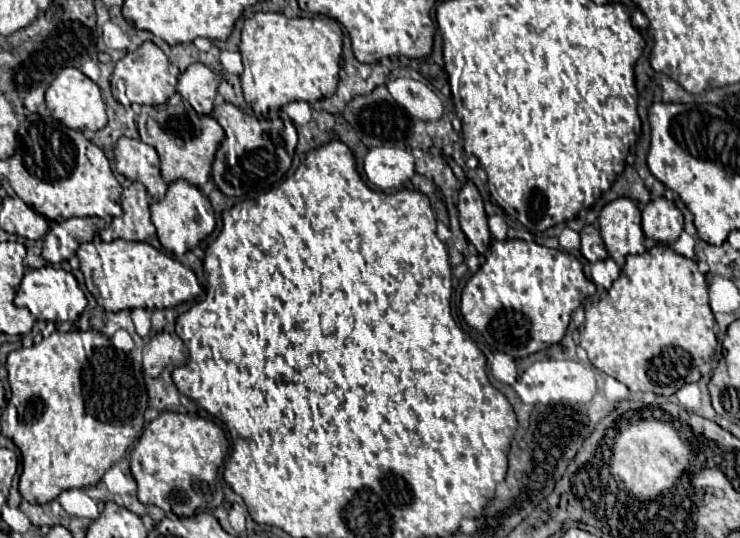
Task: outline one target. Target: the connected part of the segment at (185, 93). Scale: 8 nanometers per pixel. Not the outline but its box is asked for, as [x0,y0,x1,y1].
[177,64,219,114]

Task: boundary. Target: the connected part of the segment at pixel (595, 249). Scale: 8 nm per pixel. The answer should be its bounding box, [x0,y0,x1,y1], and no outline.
[579,226,607,262]

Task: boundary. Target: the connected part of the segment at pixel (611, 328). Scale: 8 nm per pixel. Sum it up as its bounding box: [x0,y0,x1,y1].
[579,246,717,396]

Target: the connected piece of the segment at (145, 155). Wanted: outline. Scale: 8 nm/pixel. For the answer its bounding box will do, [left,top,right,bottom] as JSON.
[115,138,167,202]

